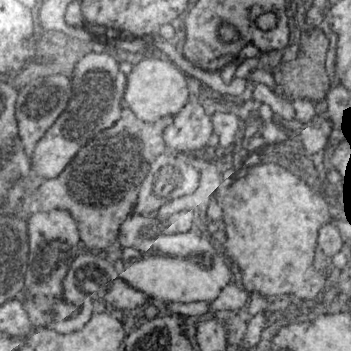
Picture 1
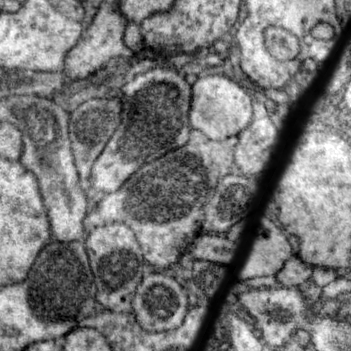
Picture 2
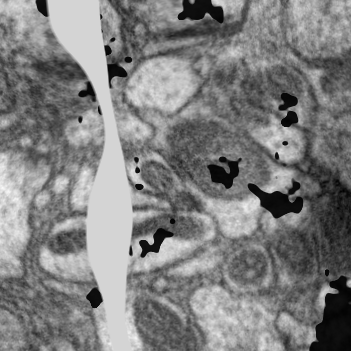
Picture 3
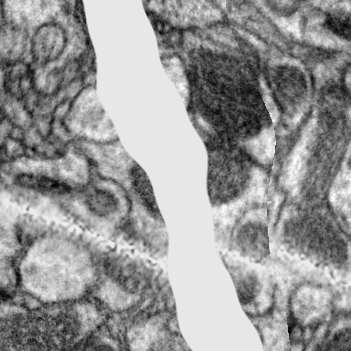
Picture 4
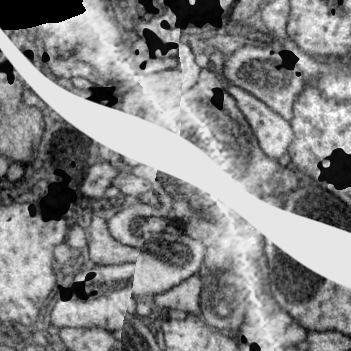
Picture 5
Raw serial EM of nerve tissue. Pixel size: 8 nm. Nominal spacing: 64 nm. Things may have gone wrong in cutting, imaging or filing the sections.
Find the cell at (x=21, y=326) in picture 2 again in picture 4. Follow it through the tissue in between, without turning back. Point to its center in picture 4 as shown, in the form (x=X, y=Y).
(x=311, y=245)

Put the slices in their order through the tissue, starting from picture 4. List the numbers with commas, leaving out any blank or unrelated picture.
4, 2, 1, 3, 5

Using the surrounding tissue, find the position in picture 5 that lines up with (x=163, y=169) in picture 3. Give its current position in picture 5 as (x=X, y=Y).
(x=158, y=194)

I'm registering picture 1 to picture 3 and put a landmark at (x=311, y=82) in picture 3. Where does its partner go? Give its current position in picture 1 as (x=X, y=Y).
(x=15, y=97)

